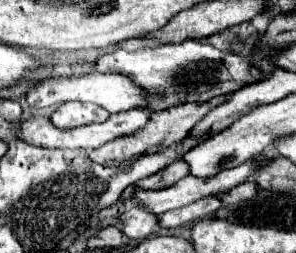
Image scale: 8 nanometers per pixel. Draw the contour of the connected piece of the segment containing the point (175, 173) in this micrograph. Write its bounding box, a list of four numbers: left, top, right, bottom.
[136,160,188,190]

